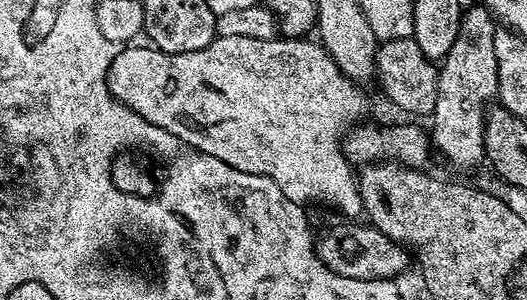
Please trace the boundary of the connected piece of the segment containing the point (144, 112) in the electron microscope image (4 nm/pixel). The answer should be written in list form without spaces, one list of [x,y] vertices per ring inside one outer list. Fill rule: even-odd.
[[[216,36],[212,40],[212,44],[208,44],[208,48],[200,48],[200,52],[180,52],[179,54],[156,50],[149,44],[136,45],[138,44],[130,44],[119,49],[110,65],[106,83],[110,85],[110,91],[116,101],[123,102],[125,106],[132,108],[132,112],[136,112],[140,116],[144,116],[144,120],[156,124],[156,128],[164,128],[168,132],[172,132],[172,136],[176,136],[183,147],[198,150],[201,154],[208,156],[216,156],[216,160],[224,160],[224,164],[236,168],[240,172],[271,178],[276,184],[276,188],[280,188],[280,192],[284,192],[284,196],[288,196],[288,200],[299,204],[315,202],[318,206],[335,206],[346,217],[343,218],[346,220],[358,220],[363,217],[364,211],[358,191],[356,170],[347,160],[346,153],[342,151],[342,139],[350,133],[353,127],[365,119],[362,118],[366,114],[366,94],[362,91],[365,89],[359,83],[353,82],[344,72],[340,72],[336,60],[332,60],[332,56],[328,56],[328,52],[322,47],[321,42],[311,40],[309,37],[279,36],[272,40],[252,40],[252,36],[224,36],[223,38]]]

